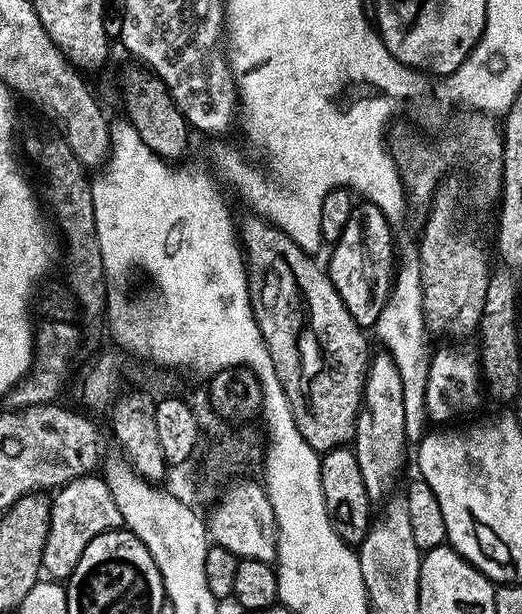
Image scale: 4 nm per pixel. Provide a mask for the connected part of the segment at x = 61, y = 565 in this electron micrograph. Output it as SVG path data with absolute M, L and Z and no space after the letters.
M97 474L79 476L63 485L52 497L49 534L43 547L41 566L52 579L64 581L76 569L85 546L97 534L120 527L119 511L112 501L111 491L102 477Z

